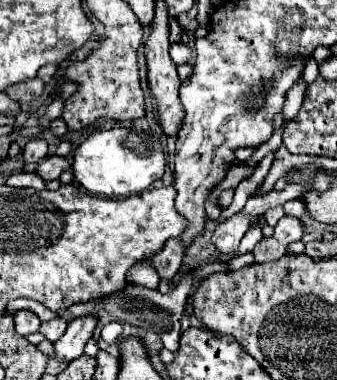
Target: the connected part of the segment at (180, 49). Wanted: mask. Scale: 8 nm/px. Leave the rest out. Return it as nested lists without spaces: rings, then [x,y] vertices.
[[[174,43],[170,47],[170,57],[172,57],[172,61],[176,65],[184,65],[184,63],[188,63],[192,59],[192,49],[188,45],[184,45],[184,43]]]

